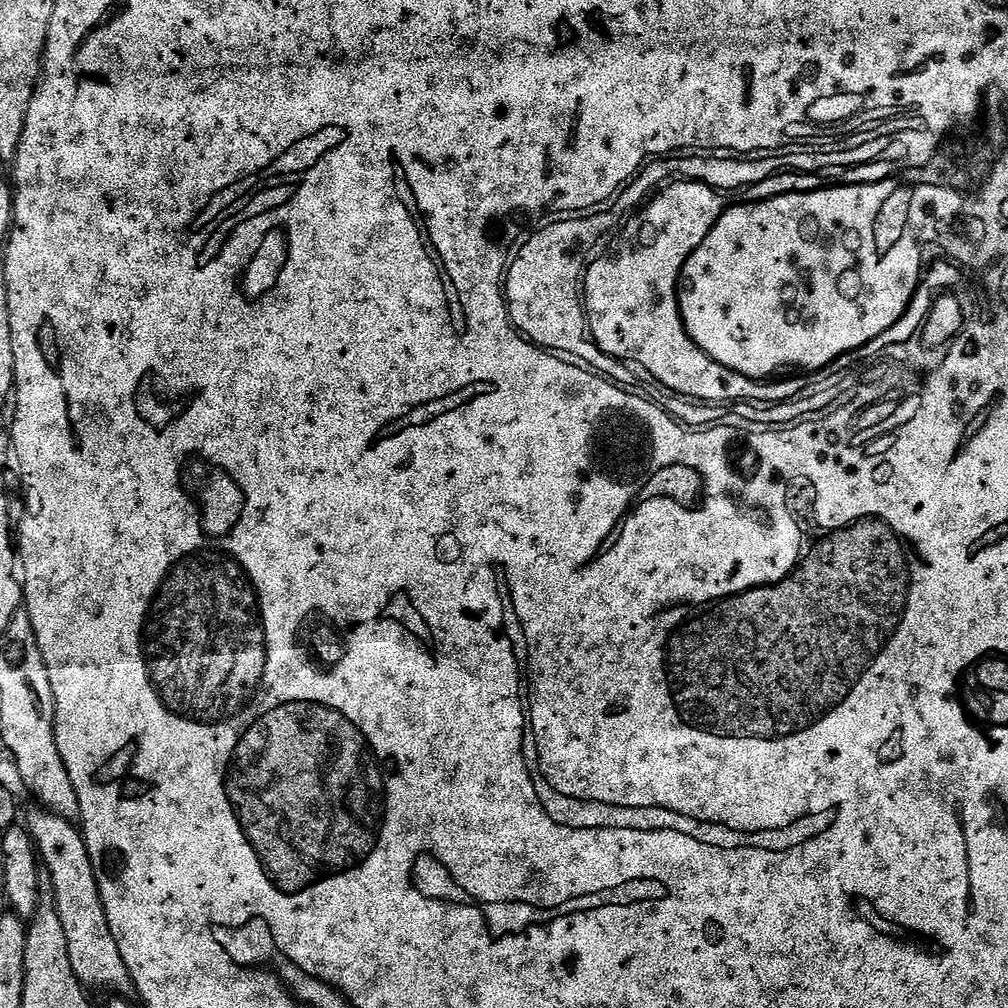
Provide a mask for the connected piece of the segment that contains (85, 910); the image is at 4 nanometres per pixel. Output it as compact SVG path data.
M36 806L26 821L28 833L36 844L42 868L49 872L53 883L54 902L62 922L69 950L70 966L85 989L109 988L109 993L124 994L132 988L132 979L122 962L118 942L110 934L110 922L106 922L106 910L96 881L96 871L90 862L88 847L81 829L71 820L54 815L53 812Z

